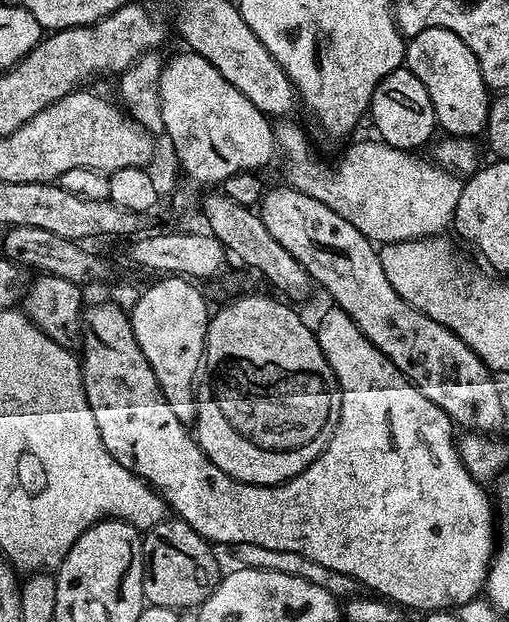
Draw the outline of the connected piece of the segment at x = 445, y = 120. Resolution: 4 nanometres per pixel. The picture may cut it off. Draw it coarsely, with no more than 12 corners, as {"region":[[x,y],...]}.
{"region":[[445,28],[411,37],[404,64],[449,136],[485,131],[478,58]]}

